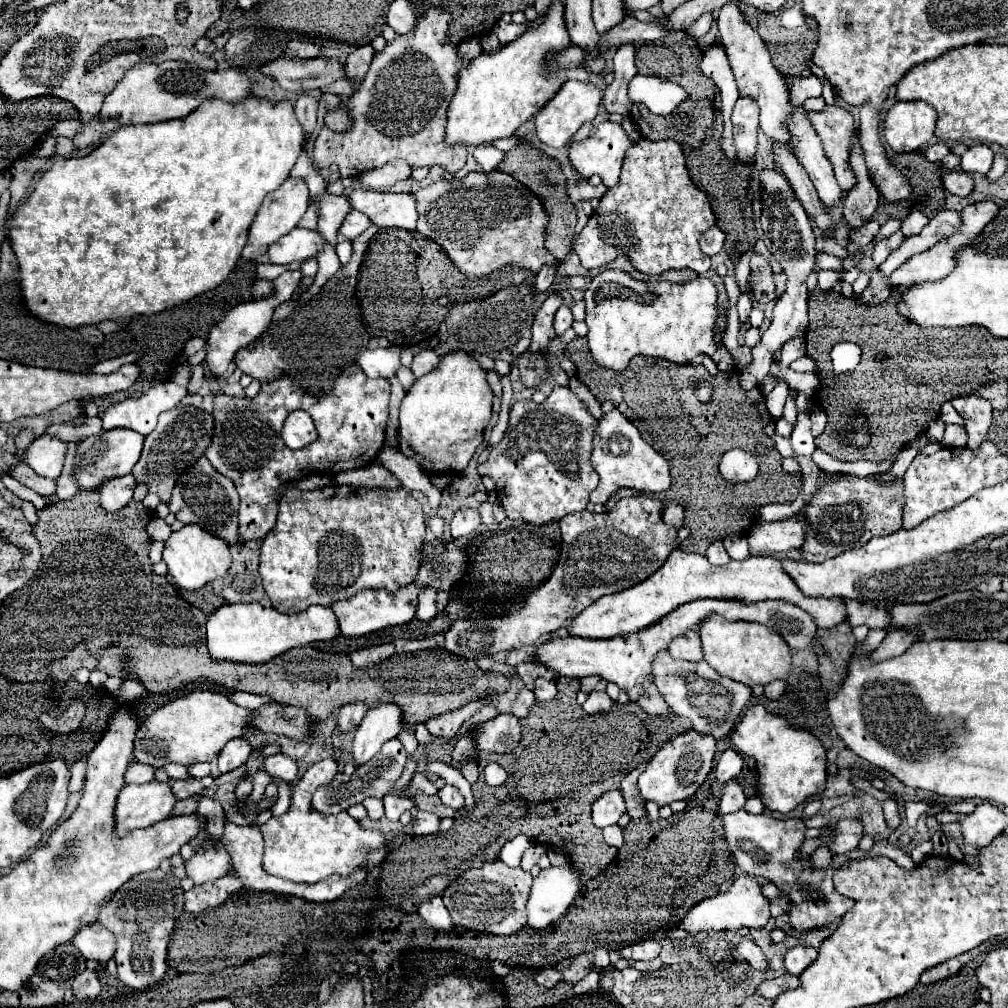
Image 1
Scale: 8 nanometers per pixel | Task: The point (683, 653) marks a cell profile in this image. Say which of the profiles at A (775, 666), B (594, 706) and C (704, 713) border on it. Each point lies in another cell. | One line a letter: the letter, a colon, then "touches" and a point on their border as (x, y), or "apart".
A: touches (701, 645)
B: apart
C: touches (683, 660)

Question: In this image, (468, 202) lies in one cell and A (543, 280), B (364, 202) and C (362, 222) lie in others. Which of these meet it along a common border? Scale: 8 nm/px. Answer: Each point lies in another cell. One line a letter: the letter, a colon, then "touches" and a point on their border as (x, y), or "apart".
A: touches (554, 274)
B: touches (417, 212)
C: apart

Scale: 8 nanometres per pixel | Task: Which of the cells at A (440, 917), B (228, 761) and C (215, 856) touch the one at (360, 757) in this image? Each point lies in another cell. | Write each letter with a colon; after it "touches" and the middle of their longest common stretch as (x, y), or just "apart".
A: apart
B: apart
C: apart

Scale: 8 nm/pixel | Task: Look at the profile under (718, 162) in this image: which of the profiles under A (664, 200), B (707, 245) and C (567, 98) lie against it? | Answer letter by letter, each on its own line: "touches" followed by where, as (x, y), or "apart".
A: touches (697, 185)
B: touches (723, 235)
C: apart

